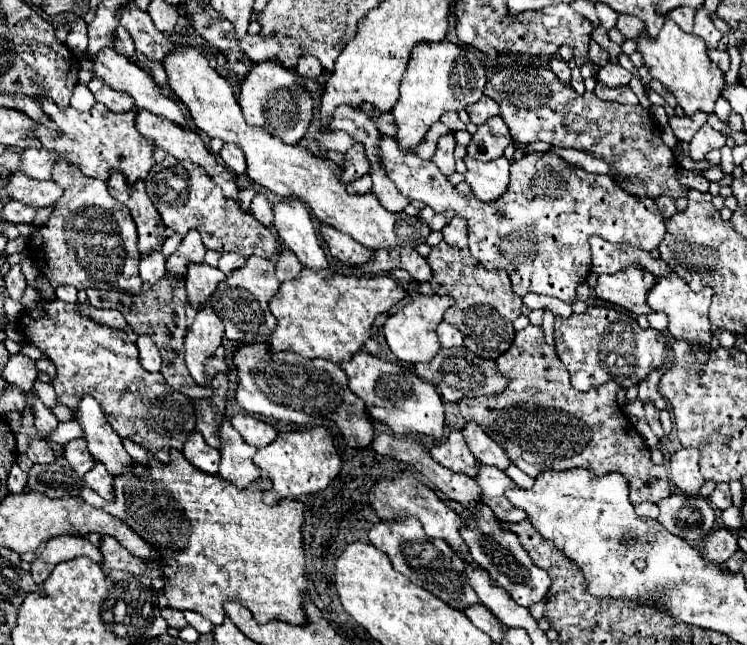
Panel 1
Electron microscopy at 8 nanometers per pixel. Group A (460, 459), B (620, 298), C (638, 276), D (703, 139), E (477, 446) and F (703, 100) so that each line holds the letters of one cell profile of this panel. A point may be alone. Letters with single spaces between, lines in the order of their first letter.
A
B C
D
E
F

